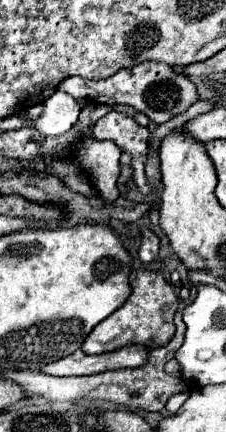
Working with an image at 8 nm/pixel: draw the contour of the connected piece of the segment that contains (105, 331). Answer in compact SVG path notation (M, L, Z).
M133 270L129 274L131 284L131 296L125 300L125 304L113 312L113 316L107 316L87 338L81 350L85 354L101 354L111 352L127 344L143 344L147 348L157 348L161 344L167 344L173 338L173 316L179 306L179 298L175 296L171 284L163 278L161 272L153 270Z

